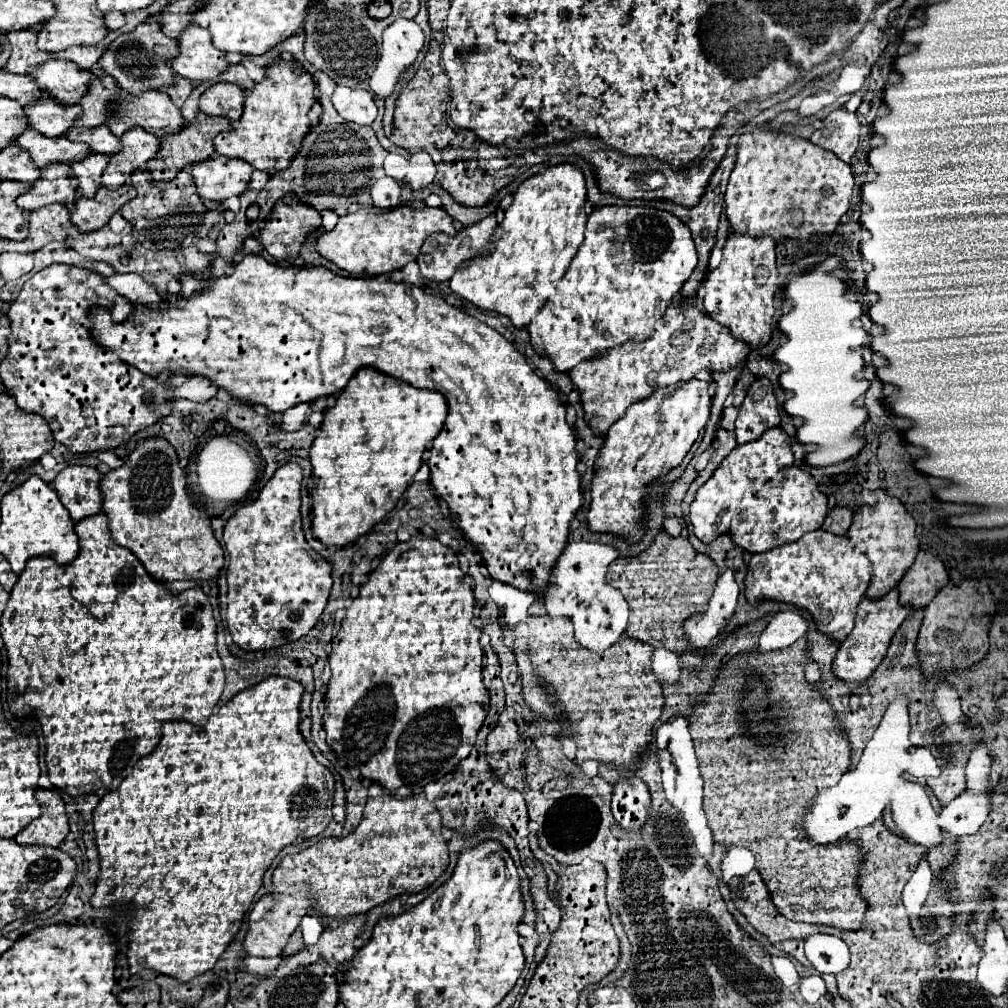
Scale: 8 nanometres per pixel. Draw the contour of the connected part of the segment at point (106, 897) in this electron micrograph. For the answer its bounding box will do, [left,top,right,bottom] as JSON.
[91,677,335,983]

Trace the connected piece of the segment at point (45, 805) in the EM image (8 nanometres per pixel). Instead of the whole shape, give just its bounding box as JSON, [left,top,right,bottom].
[15,789,69,847]

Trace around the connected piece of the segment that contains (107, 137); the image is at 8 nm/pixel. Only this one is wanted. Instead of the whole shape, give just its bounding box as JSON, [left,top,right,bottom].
[67,125,123,155]

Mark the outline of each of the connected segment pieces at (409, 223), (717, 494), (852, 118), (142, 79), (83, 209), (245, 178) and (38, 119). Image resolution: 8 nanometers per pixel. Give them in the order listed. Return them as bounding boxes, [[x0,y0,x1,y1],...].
[[317,201,457,277],[689,429,793,543],[811,109,859,163],[99,21,179,97],[71,185,135,233],[191,155,253,203],[27,99,83,137]]

